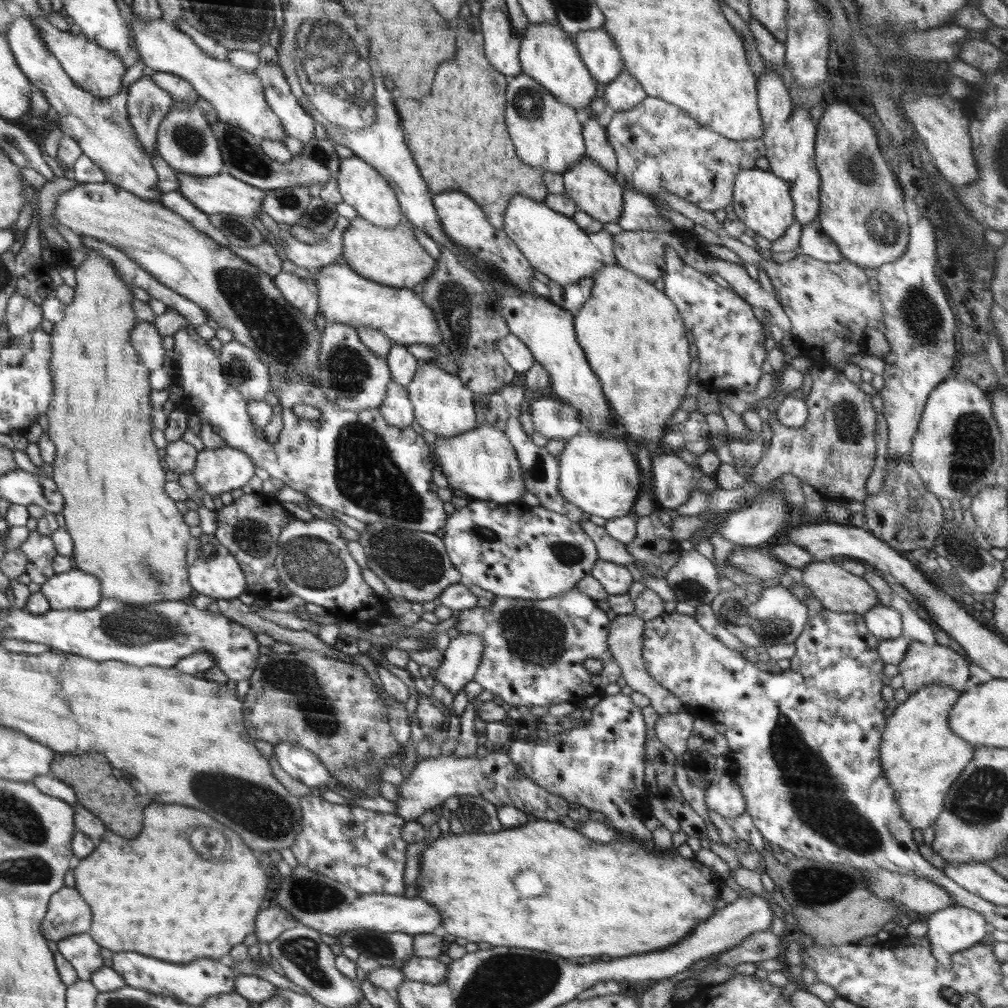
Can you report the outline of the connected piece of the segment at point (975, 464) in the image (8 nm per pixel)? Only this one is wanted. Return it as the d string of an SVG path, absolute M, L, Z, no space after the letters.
M955 375L942 381L927 397L928 400L916 434L913 436L912 448L908 456L914 470L922 479L925 489L938 498L948 498L952 501L960 500L964 496L974 497L981 490L994 487L994 482L986 482L984 476L992 464L998 466L1002 438L993 411L990 409L991 401L970 379L960 382L960 378L956 378Z

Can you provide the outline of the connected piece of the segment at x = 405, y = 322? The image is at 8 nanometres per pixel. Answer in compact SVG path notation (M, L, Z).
M326 264L316 273L312 289L319 300L319 313L328 324L346 323L356 330L374 328L388 335L394 344L436 345L443 342L435 312L412 289L384 286L358 275L346 265Z

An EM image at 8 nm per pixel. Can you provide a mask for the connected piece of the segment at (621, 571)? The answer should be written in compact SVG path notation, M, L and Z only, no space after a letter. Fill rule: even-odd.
M599 559L595 562L595 568L591 575L604 587L610 595L621 595L628 593L634 578L625 565L616 562L608 562Z

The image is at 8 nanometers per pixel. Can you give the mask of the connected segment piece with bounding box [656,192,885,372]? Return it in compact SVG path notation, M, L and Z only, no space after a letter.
M663 192L656 197L665 200L670 208L690 218L695 224L716 232L720 245L736 253L744 263L757 265L759 271L766 273L776 291L775 296L782 311L790 319L791 333L798 342L797 347L801 345L803 354L810 358L814 366L843 372L846 364L851 365L848 359L853 354L865 352L867 328L885 331L880 297L869 288L869 278L860 266L846 259L838 264L821 262L801 253L789 262L777 264L772 259L764 258L752 247L744 245L739 238L728 236L723 223L718 222L713 213L706 212L698 205L690 204L685 198L671 192Z

